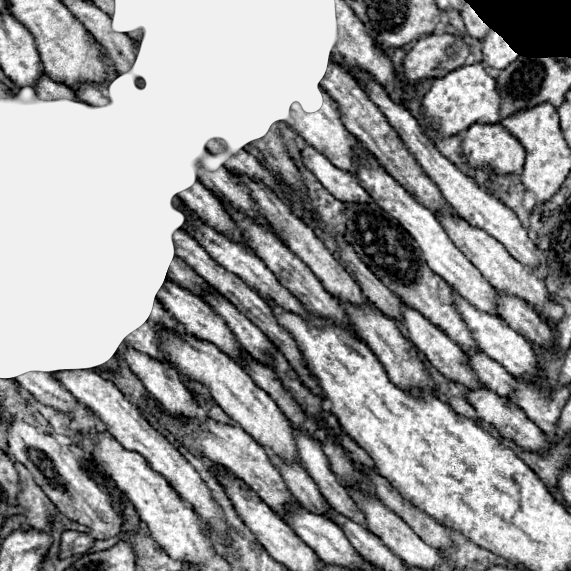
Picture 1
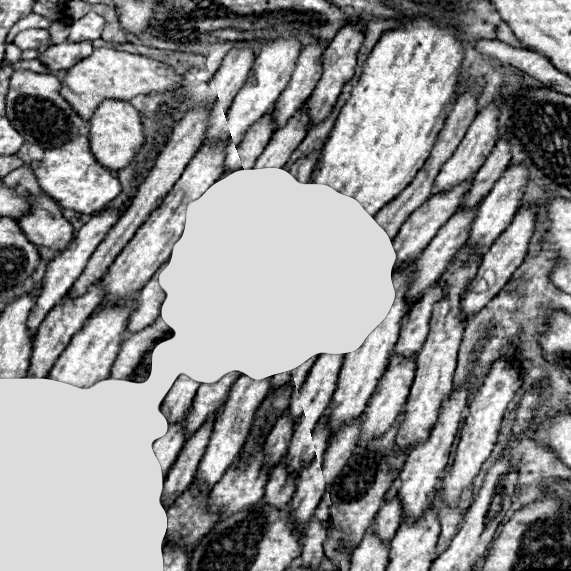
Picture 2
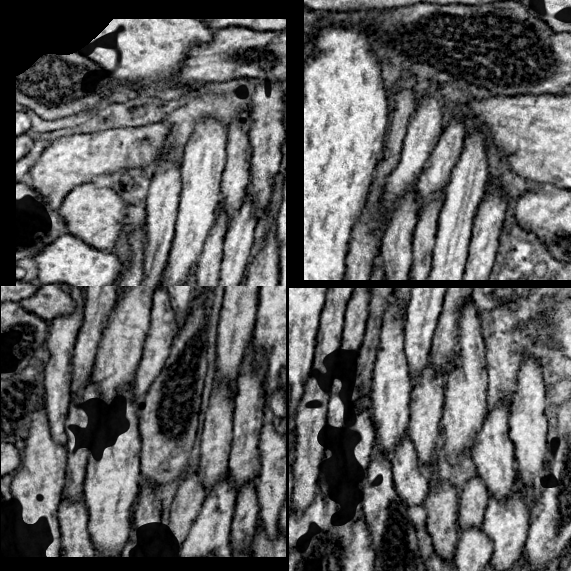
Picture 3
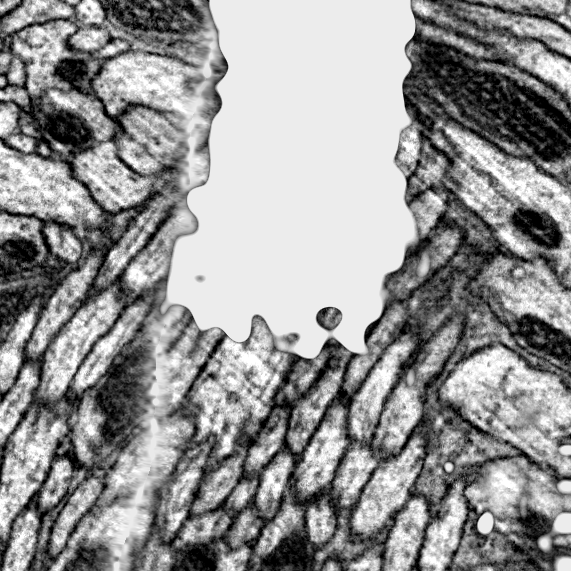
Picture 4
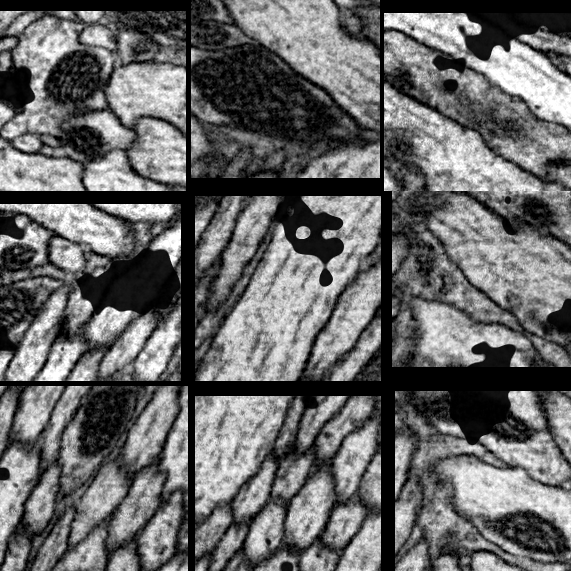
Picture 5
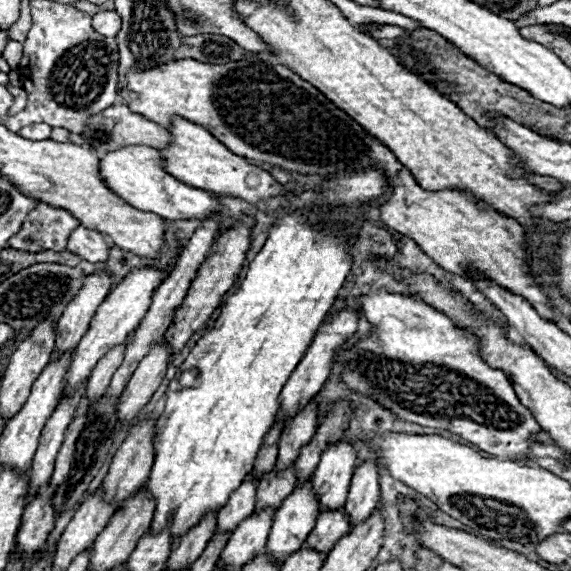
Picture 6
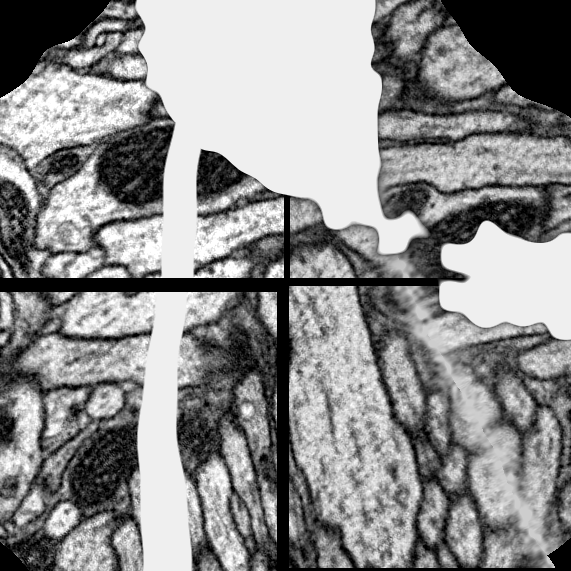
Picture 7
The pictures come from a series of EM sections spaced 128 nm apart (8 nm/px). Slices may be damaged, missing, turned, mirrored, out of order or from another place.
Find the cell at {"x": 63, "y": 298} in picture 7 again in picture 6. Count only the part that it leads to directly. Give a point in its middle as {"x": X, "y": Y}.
{"x": 116, "y": 127}

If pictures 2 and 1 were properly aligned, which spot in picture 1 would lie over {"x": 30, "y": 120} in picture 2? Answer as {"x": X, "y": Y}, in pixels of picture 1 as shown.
{"x": 521, "y": 80}

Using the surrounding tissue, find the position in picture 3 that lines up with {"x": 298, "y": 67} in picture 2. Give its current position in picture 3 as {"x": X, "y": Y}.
{"x": 237, "y": 106}

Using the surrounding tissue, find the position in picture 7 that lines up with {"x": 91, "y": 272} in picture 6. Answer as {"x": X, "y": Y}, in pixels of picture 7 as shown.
{"x": 115, "y": 426}

